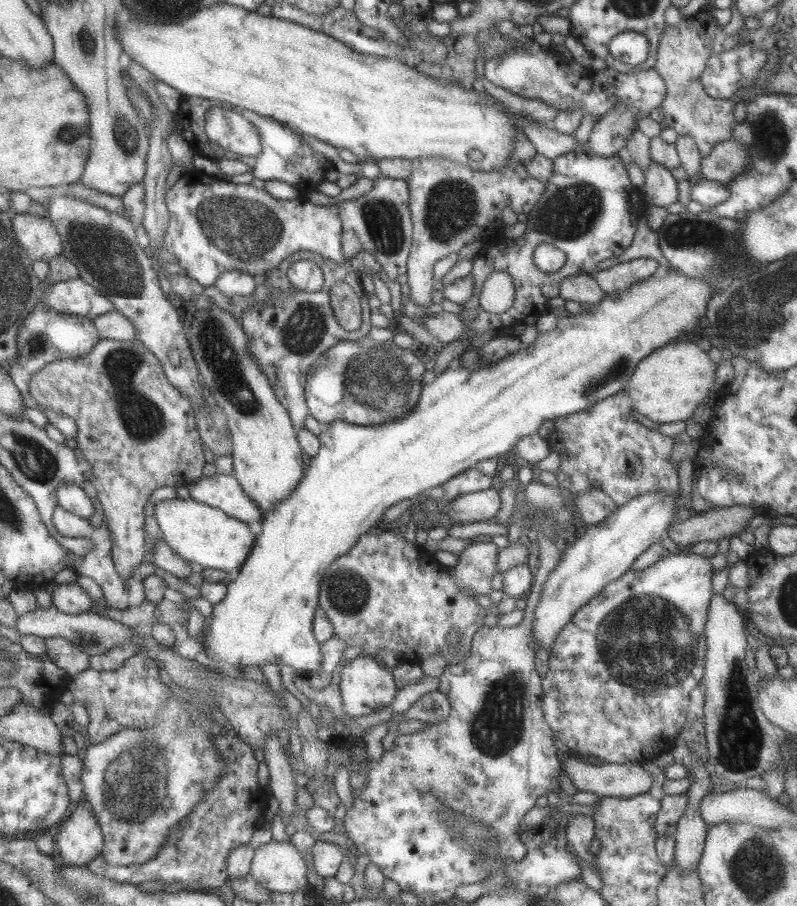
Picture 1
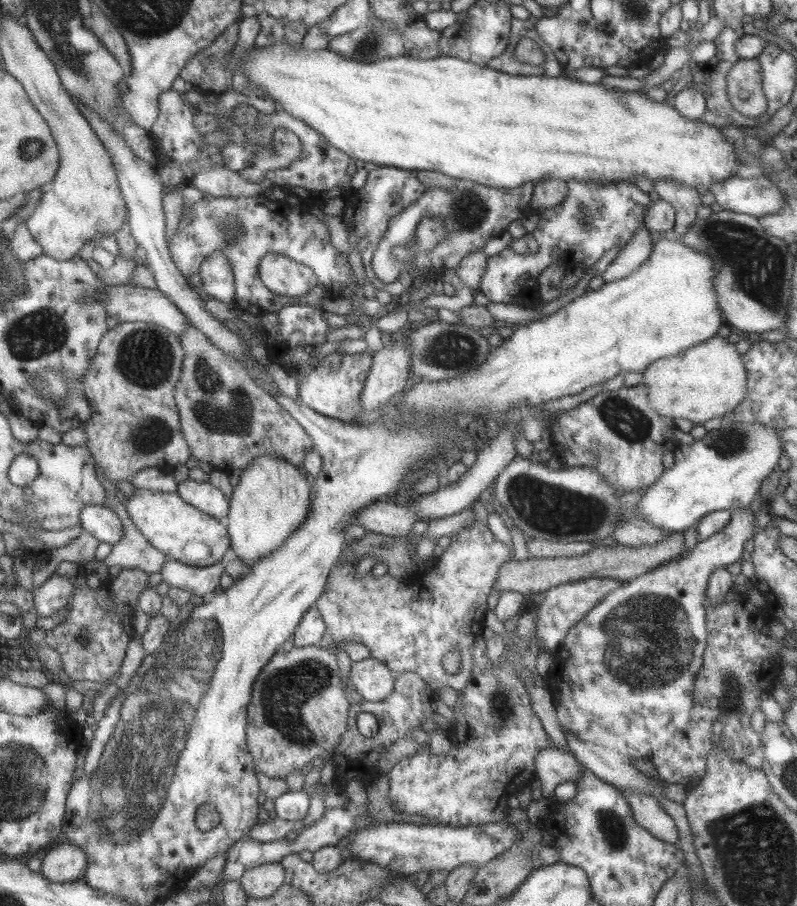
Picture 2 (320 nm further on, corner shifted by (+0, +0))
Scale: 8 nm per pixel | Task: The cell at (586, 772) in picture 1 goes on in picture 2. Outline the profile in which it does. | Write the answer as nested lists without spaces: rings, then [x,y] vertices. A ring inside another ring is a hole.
[[[554,746],[538,751],[533,758],[536,779],[541,783],[542,796],[551,799],[554,788],[561,781],[575,782],[582,773],[583,766],[567,750],[559,750]]]

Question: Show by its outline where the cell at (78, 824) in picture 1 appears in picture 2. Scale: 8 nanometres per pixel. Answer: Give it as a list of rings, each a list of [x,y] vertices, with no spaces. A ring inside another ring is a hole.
[[[63,838],[46,854],[42,873],[51,882],[85,880],[88,860],[88,854],[83,848]]]

